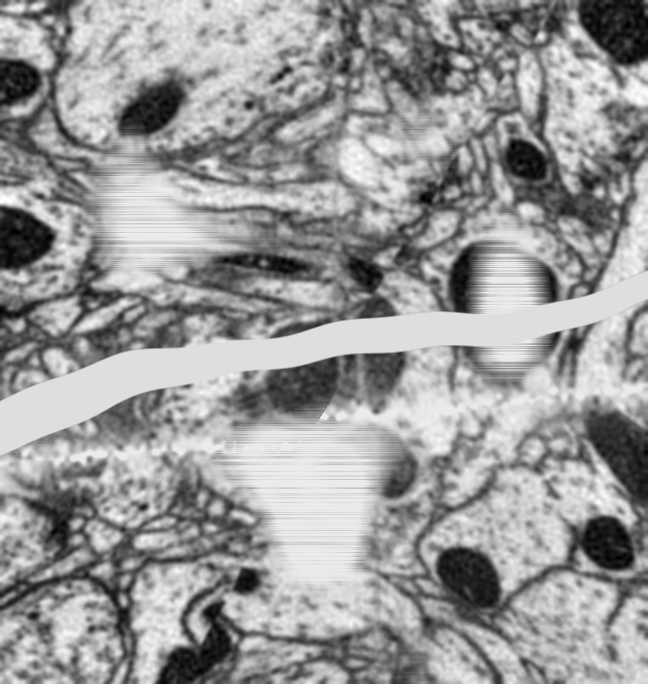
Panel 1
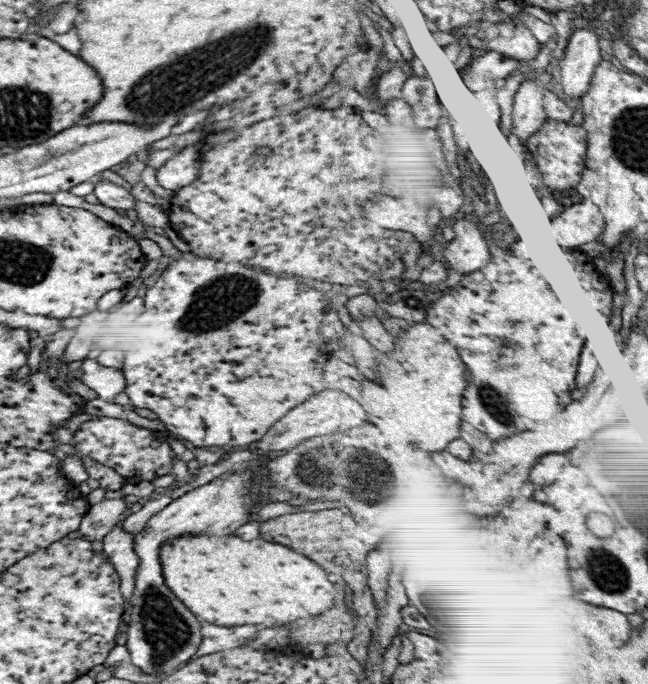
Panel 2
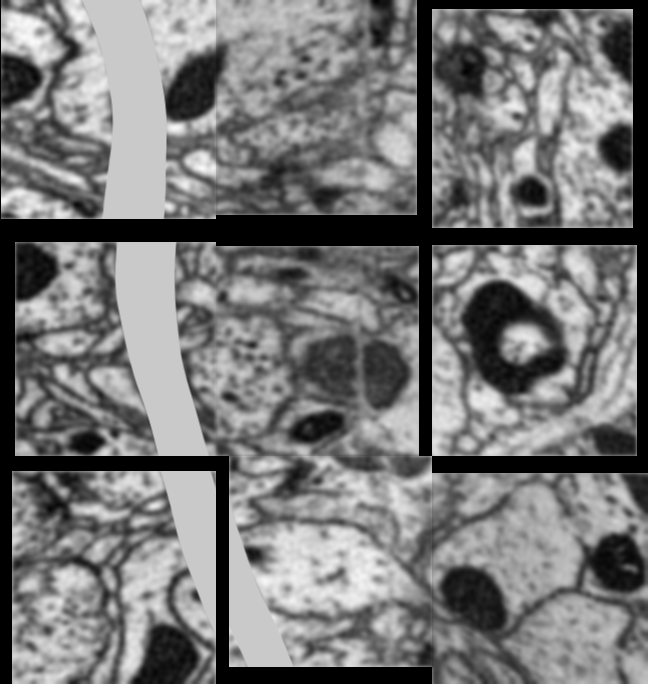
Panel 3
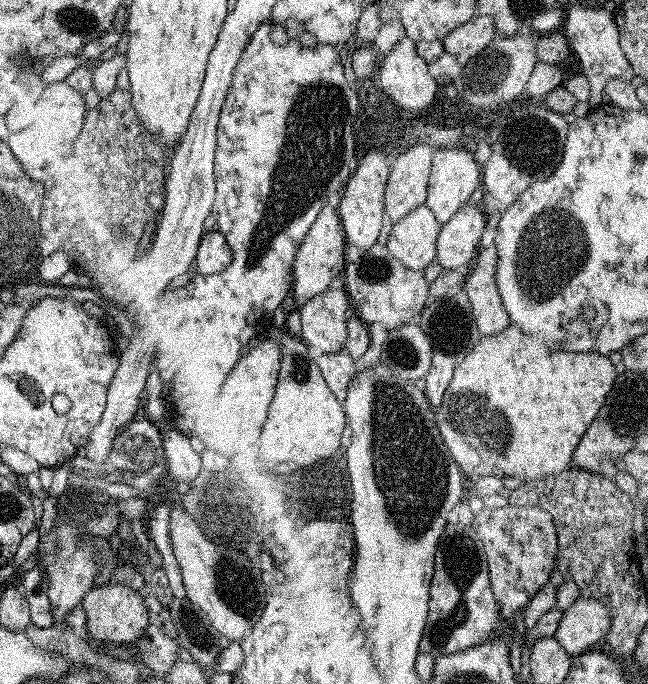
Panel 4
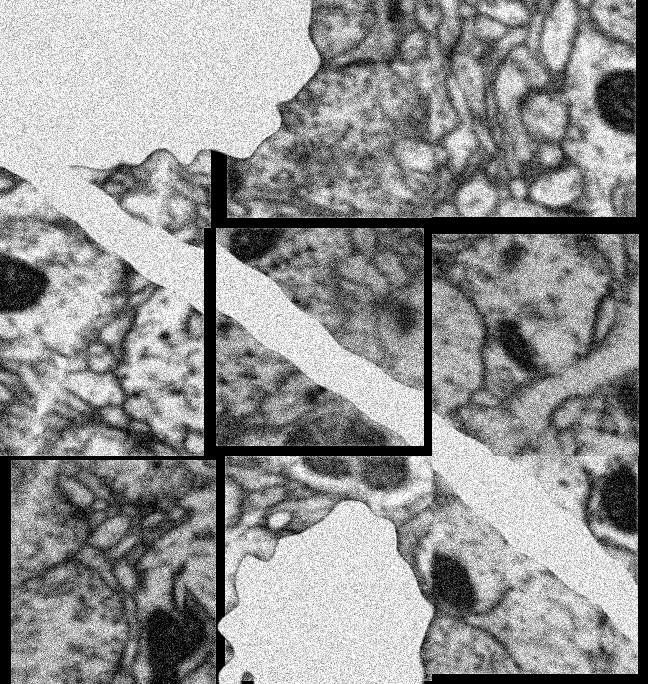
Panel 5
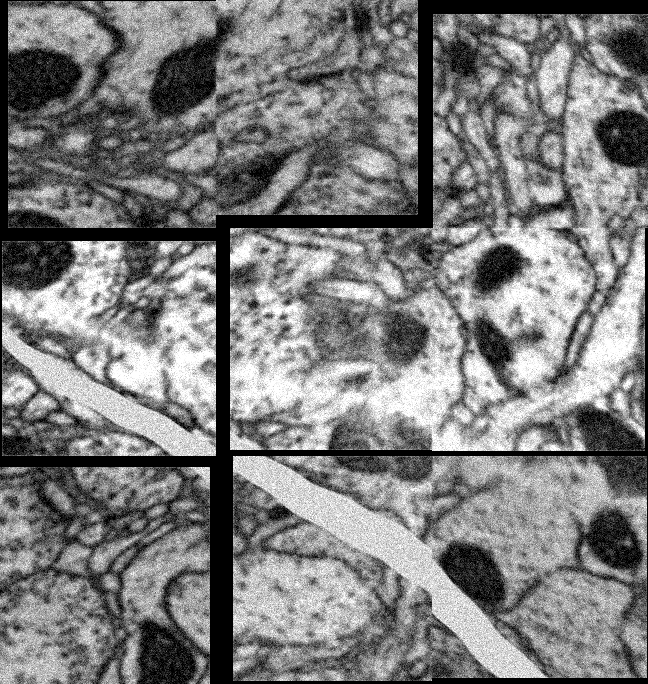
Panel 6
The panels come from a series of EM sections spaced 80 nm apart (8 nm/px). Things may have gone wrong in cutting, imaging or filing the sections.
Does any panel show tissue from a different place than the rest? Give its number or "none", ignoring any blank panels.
4

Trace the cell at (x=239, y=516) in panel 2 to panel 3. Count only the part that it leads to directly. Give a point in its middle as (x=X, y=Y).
(x=159, y=657)

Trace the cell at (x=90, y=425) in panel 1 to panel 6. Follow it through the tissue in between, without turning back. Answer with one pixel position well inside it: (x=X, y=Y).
(x=93, y=360)

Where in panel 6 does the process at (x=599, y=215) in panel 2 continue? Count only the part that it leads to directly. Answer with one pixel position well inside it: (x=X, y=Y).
(x=557, y=227)

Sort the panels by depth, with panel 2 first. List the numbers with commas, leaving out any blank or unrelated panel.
2, 5, 6, 3, 1

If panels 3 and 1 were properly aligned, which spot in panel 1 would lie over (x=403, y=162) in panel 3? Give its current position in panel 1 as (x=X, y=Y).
(x=375, y=185)

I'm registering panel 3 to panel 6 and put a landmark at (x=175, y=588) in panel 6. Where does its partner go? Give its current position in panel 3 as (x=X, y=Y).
(x=176, y=577)

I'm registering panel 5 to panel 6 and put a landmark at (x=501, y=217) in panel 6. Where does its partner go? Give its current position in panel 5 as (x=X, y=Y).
(x=496, y=180)

